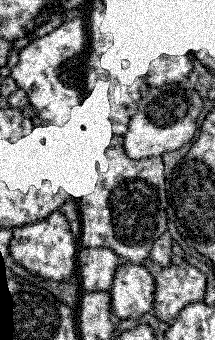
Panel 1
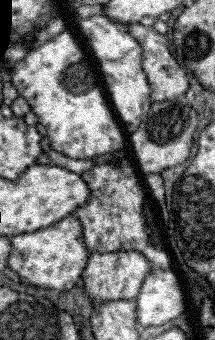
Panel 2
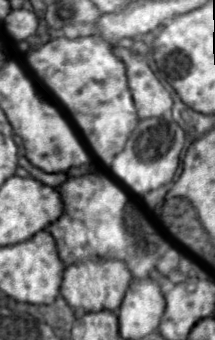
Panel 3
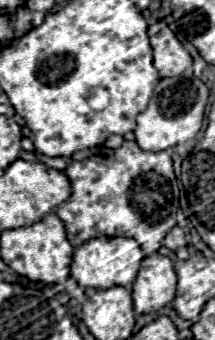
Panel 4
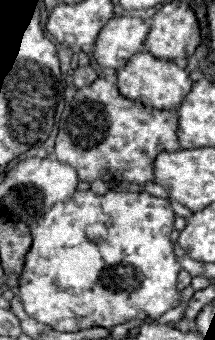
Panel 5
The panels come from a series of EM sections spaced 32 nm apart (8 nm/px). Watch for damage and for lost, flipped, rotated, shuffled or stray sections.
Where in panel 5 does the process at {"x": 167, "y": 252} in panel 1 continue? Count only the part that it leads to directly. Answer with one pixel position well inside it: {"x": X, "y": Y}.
{"x": 85, "y": 75}

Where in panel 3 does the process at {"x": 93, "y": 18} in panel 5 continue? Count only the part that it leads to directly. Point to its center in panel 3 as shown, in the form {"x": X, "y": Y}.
{"x": 186, "y": 310}

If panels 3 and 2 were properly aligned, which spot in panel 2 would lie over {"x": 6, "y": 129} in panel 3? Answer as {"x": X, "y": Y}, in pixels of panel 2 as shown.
{"x": 28, "y": 116}

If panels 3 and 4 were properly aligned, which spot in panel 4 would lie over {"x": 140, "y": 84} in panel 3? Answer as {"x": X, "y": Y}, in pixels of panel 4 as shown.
{"x": 160, "y": 44}

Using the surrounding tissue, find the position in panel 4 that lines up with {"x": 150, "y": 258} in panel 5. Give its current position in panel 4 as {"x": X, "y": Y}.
{"x": 37, "y": 98}

